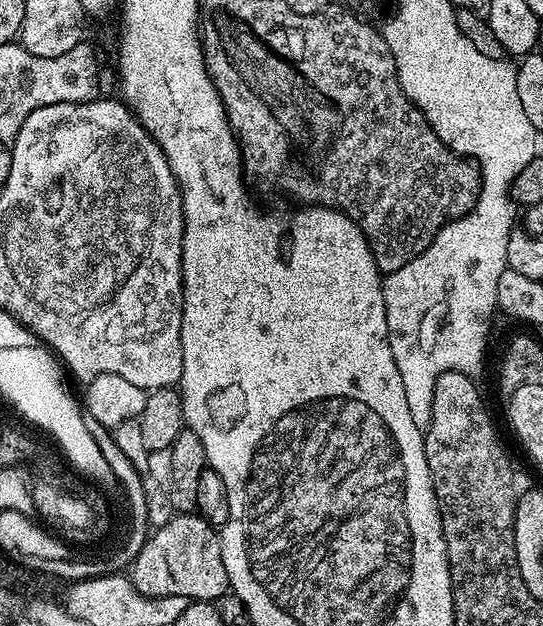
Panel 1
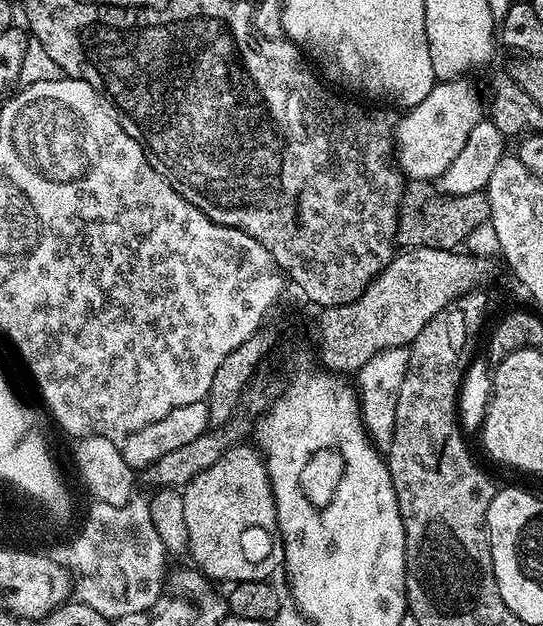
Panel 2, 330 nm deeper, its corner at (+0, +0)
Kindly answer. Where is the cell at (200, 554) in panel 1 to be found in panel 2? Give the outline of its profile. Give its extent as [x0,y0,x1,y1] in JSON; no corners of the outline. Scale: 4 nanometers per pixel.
[182,442,284,584]

